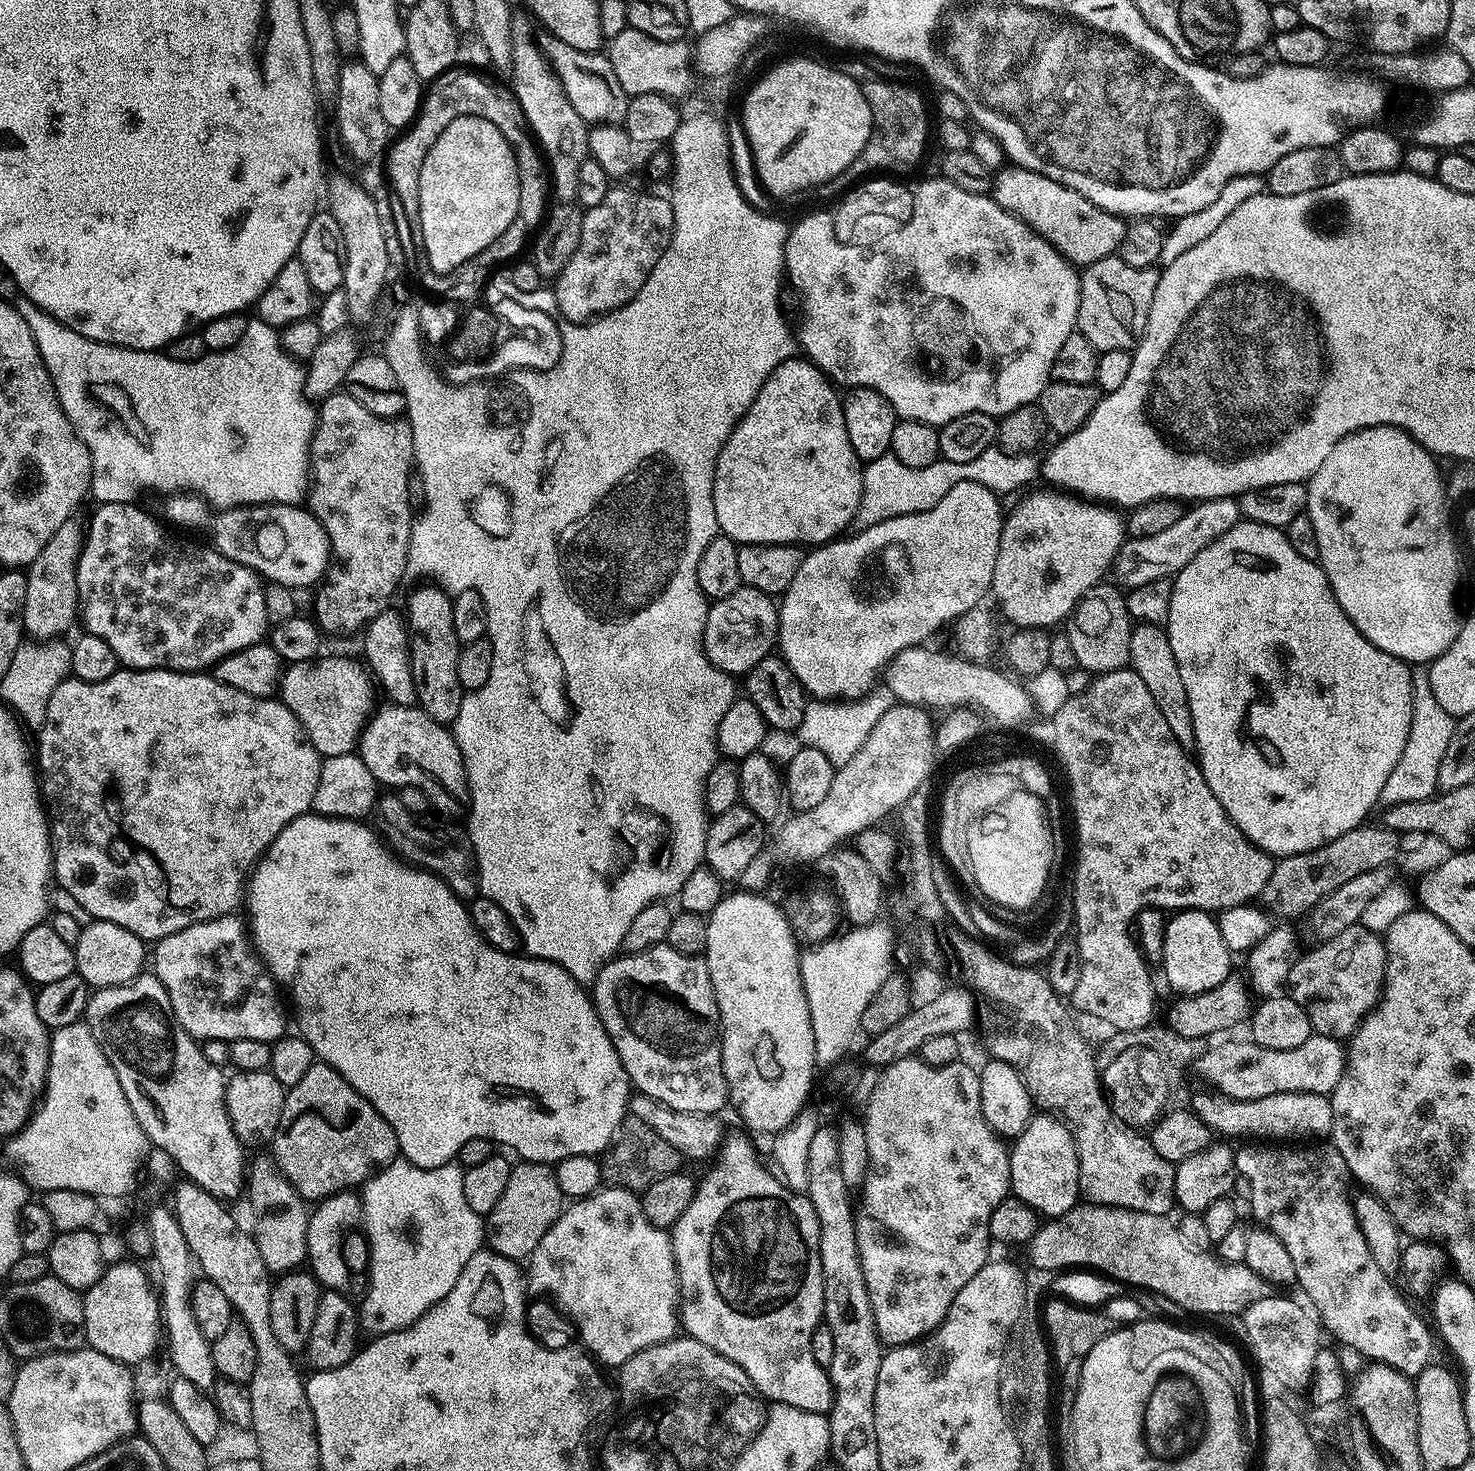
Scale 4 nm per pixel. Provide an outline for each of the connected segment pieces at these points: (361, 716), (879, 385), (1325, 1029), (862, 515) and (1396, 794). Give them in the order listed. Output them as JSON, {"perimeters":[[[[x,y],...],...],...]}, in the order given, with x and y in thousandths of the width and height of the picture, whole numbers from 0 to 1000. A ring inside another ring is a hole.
{"perimeters":[[[[218,445],[214,449],[195,451],[190,460],[189,475],[202,488],[202,491],[206,497],[207,503],[209,503],[213,510],[218,515],[220,514],[228,514],[239,511],[242,508],[244,498],[247,497],[247,493],[253,486],[252,478],[255,476],[254,462],[250,455],[243,449],[238,449],[236,446]]],[[[639,121],[626,122],[620,126],[621,147],[613,158],[602,160],[594,171],[580,171],[580,169],[569,169],[564,163],[565,145],[553,144],[546,150],[536,153],[534,165],[532,167],[532,182],[534,190],[545,201],[545,221],[541,223],[541,234],[544,241],[550,245],[562,258],[567,262],[573,261],[573,264],[592,264],[607,279],[608,283],[622,286],[626,288],[639,290],[652,281],[665,280],[669,283],[680,284],[683,280],[690,279],[696,275],[704,273],[706,265],[712,260],[715,243],[717,237],[723,233],[727,226],[730,225],[729,214],[732,205],[732,185],[724,179],[719,171],[712,165],[709,165],[698,154],[696,154],[686,147],[679,140],[677,140],[672,133],[658,132],[652,126]]],[[[923,627],[910,632],[910,635],[902,636],[894,640],[893,644],[883,648],[873,663],[873,676],[876,678],[883,687],[885,687],[885,692],[888,692],[890,702],[893,704],[901,704],[902,707],[911,708],[916,705],[922,697],[922,694],[932,685],[936,680],[936,674],[938,672],[938,657],[940,657],[940,646],[938,640],[932,634],[924,630]]],[[[673,303],[668,306],[668,309],[663,309],[660,314],[644,314],[639,311],[633,313],[631,317],[620,318],[612,317],[609,311],[605,309],[596,310],[586,315],[584,325],[584,341],[582,344],[579,356],[581,360],[595,358],[595,355],[601,355],[603,352],[609,352],[614,349],[622,349],[636,344],[641,336],[644,336],[646,330],[649,328],[663,328],[668,330],[672,334],[689,334],[694,332],[706,320],[706,315],[702,309],[688,310],[682,309]]],[[[965,453],[957,454],[957,490],[956,499],[953,502],[953,508],[951,510],[951,515],[948,515],[948,521],[942,523],[942,529],[940,529],[940,534],[937,534],[936,547],[943,548],[951,545],[961,545],[967,544],[974,538],[975,521],[980,512],[981,506],[986,499],[987,489],[978,480],[975,480],[975,475],[972,475],[972,469],[969,469],[968,455]]]]}

